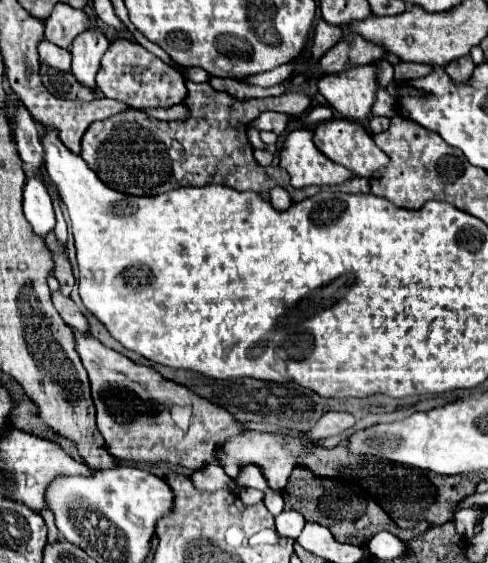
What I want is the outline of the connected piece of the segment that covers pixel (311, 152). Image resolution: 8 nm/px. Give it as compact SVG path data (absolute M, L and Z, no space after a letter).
M297 128L285 134L283 148L279 152L279 166L291 176L293 188L305 188L311 184L341 184L353 174L323 156L313 144L313 132Z

